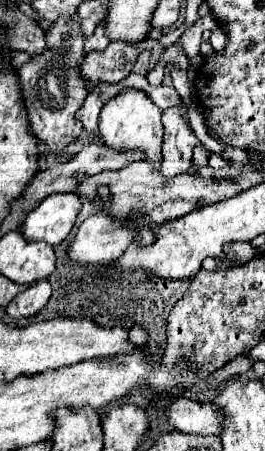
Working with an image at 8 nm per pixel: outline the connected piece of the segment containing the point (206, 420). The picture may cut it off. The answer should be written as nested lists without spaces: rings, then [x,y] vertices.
[[[176,399],[168,409],[170,423],[184,433],[198,435],[220,435],[220,415],[212,405],[204,405],[192,399]]]

